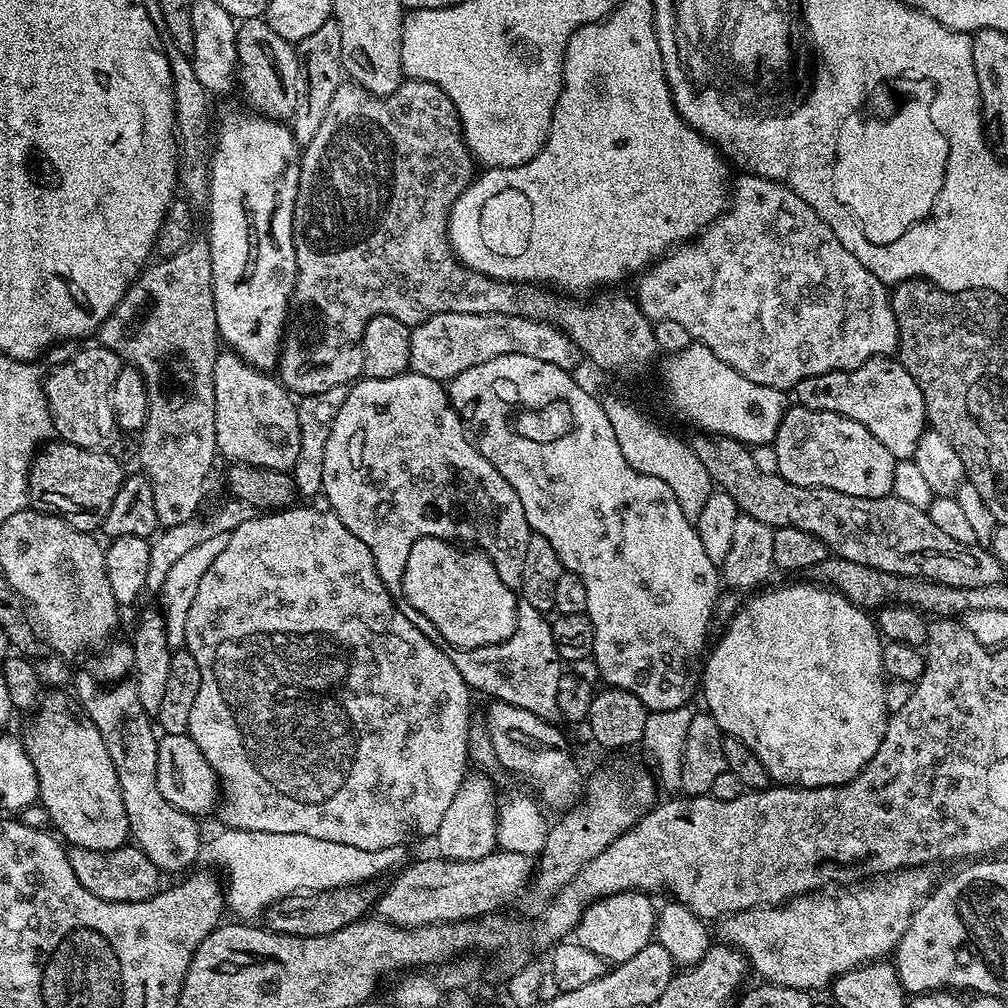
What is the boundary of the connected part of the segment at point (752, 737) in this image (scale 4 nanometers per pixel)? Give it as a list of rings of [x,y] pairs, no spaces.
[[[815,582],[807,583],[784,584],[781,588],[769,587],[767,590],[760,590],[749,595],[752,597],[741,603],[735,614],[727,621],[728,629],[721,634],[716,649],[712,653],[709,651],[708,660],[706,656],[703,661],[702,696],[704,692],[704,700],[708,703],[706,711],[709,716],[714,718],[714,722],[718,722],[721,732],[725,736],[733,736],[746,742],[746,746],[750,746],[750,750],[754,750],[754,754],[758,754],[762,766],[766,766],[768,775],[773,781],[784,786],[825,788],[831,784],[850,782],[868,765],[870,758],[874,758],[874,754],[878,754],[878,746],[882,746],[882,738],[886,734],[890,707],[888,708],[888,700],[884,697],[884,683],[886,683],[882,666],[884,644],[875,619],[865,609],[850,602],[841,592],[834,592],[831,588]]]

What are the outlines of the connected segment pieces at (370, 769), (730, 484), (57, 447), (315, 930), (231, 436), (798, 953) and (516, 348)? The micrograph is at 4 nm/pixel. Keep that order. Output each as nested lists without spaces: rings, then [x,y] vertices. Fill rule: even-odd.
[[[293,506],[283,510],[272,510],[267,514],[257,514],[254,518],[250,518],[250,522],[242,522],[238,530],[230,533],[226,550],[222,550],[222,554],[214,558],[210,570],[202,574],[202,582],[198,585],[194,602],[190,605],[190,614],[186,614],[186,638],[184,639],[186,650],[194,654],[194,662],[198,662],[198,670],[202,674],[202,686],[198,686],[198,698],[194,698],[194,706],[190,710],[190,726],[186,735],[198,746],[198,750],[202,750],[206,762],[210,762],[219,779],[222,789],[222,803],[218,808],[221,825],[266,834],[310,834],[310,838],[322,838],[322,842],[342,842],[342,846],[358,846],[358,850],[386,850],[390,846],[399,844],[411,845],[411,840],[420,840],[423,836],[435,837],[438,826],[442,826],[442,818],[446,810],[450,810],[450,802],[454,802],[454,794],[458,794],[470,768],[468,732],[473,728],[474,720],[472,720],[472,708],[468,705],[468,696],[470,697],[468,683],[464,681],[462,674],[458,674],[458,666],[450,662],[447,651],[443,647],[440,649],[441,645],[437,641],[422,634],[422,630],[418,630],[418,626],[414,626],[414,622],[406,618],[402,608],[386,590],[366,542],[358,542],[358,538],[354,538],[354,534],[350,534],[350,530],[346,530],[346,526],[342,526],[342,522],[330,510],[325,510],[323,507],[322,509],[300,507]]]
[[[697,431],[695,435],[690,440],[692,449],[698,462],[706,466],[713,485],[730,494],[743,515],[758,518],[758,522],[774,530],[806,530],[806,534],[814,534],[814,538],[821,540],[833,556],[883,572],[916,576],[955,588],[990,586],[1005,579],[1005,568],[987,547],[954,542],[954,538],[942,534],[942,530],[930,522],[927,511],[910,506],[902,498],[894,495],[854,498],[829,488],[794,486],[794,482],[786,482],[779,472],[760,468],[749,445],[714,432]]]
[[[49,442],[36,454],[28,471],[28,498],[37,512],[60,516],[70,526],[95,533],[110,514],[114,497],[122,486],[126,472],[120,469],[111,451],[82,449],[65,442]],[[58,443],[58,444],[56,444]],[[96,528],[96,529],[95,529]]]
[[[371,883],[351,884],[345,888],[331,888],[325,892],[305,892],[282,898],[267,909],[266,916],[272,919],[271,927],[290,936],[329,936],[342,930],[356,920],[363,920],[373,911],[380,898],[381,889]]]
[[[224,350],[214,362],[214,430],[216,450],[225,461],[233,464],[262,466],[288,472],[294,466],[300,449],[297,401],[275,375],[250,366],[231,350]]]
[[[928,866],[901,868],[899,872],[857,882],[851,885],[850,890],[824,890],[819,894],[794,896],[787,904],[779,906],[742,910],[719,921],[719,939],[737,948],[748,959],[751,971],[764,976],[760,978],[767,983],[805,990],[827,989],[843,972],[895,953],[917,906],[934,887],[932,871]]]
[[[487,312],[486,314],[438,314],[437,316],[432,316],[429,320],[423,320],[421,324],[415,325],[411,329],[410,335],[408,337],[408,367],[411,371],[417,372],[418,374],[426,374],[426,378],[434,378],[435,380],[441,382],[447,382],[453,380],[458,374],[462,374],[462,370],[468,370],[470,366],[476,366],[478,362],[488,362],[490,358],[496,358],[502,354],[526,354],[529,358],[539,358],[542,362],[550,362],[554,366],[559,368],[567,368],[569,370],[576,370],[579,366],[580,360],[582,364],[582,353],[580,347],[567,336],[566,333],[560,331],[555,324],[551,322],[541,322],[536,319],[532,319],[526,316],[507,316],[501,312]]]

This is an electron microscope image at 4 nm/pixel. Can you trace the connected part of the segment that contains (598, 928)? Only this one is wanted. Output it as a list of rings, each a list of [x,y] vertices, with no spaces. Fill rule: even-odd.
[[[630,891],[603,896],[600,900],[593,901],[576,923],[575,942],[593,951],[598,958],[612,966],[634,958],[638,950],[654,940],[657,909],[654,904],[652,908],[652,900],[651,895]]]

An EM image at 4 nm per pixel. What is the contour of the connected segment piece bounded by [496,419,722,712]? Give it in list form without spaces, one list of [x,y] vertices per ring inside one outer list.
[[[607,419],[604,420],[604,424],[600,420],[600,442],[596,442],[594,450],[598,450],[598,460],[584,460],[584,462],[578,460],[570,468],[566,466],[566,476],[556,472],[536,472],[536,470],[532,472],[534,476],[526,476],[526,466],[522,466],[522,470],[506,470],[506,468],[502,469],[502,466],[496,468],[507,478],[510,486],[514,486],[518,494],[518,502],[522,502],[522,510],[526,510],[529,529],[535,535],[546,538],[546,542],[554,546],[554,554],[560,559],[561,569],[578,574],[578,578],[582,578],[582,586],[586,586],[588,607],[586,614],[594,626],[591,659],[596,660],[596,668],[604,679],[603,683],[609,688],[630,690],[630,694],[634,694],[638,702],[642,702],[642,706],[646,706],[649,712],[685,707],[689,703],[687,700],[698,692],[698,669],[701,667],[701,656],[705,651],[704,639],[708,636],[708,623],[716,612],[716,602],[722,595],[721,573],[718,571],[718,565],[710,562],[709,556],[706,555],[706,550],[702,547],[702,538],[698,538],[696,533],[695,523],[686,514],[682,514],[682,506],[678,506],[678,498],[674,498],[674,490],[670,490],[670,486],[666,486],[662,478],[650,478],[650,474],[642,474],[628,467],[626,458],[622,458],[622,449],[614,438],[614,430]]]

